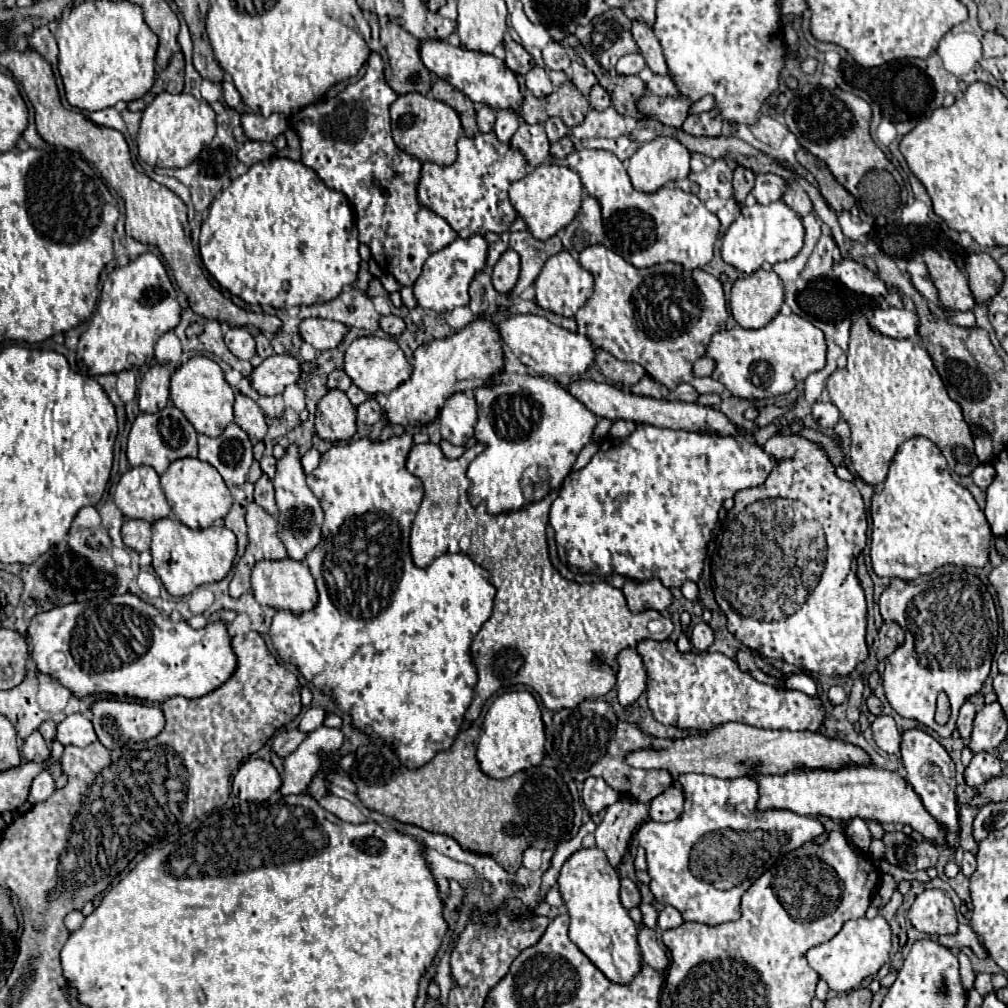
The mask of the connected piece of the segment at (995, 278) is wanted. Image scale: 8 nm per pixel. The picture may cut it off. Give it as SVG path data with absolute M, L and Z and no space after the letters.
M971 253L965 259L965 269L969 275L969 289L975 295L975 301L989 301L1003 283L1003 271L987 253Z

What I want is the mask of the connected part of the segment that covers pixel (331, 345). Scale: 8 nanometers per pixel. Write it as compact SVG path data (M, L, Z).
M315 317L315 319L303 319L299 331L303 341L313 345L315 349L335 349L347 335L349 327L337 321Z

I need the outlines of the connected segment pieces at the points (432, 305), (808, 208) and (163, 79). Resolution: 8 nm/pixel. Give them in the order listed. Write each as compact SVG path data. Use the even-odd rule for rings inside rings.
M479 235L469 239L455 239L445 249L433 253L425 261L423 273L413 285L413 295L417 299L417 305L423 309L431 309L435 313L451 313L455 307L467 305L469 303L467 287L475 277L475 273L485 267L485 259L487 259L487 241Z
M791 185L791 187L789 187L789 191L783 195L783 201L785 201L795 213L799 213L801 217L805 217L805 215L809 215L809 213L813 211L813 205L811 205L811 201L809 201L809 195L807 195L801 187L797 187L797 185Z
M175 53L171 57L169 65L157 73L153 89L145 97L141 97L139 101L131 101L127 107L131 111L143 111L163 89L169 93L181 93L183 91L183 53Z

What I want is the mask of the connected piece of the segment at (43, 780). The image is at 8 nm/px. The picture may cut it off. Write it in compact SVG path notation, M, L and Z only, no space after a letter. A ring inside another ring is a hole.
M41 771L33 783L31 783L31 789L29 789L29 803L35 805L35 803L41 803L45 799L49 799L51 795L55 793L55 781L53 777L49 775L49 771Z

